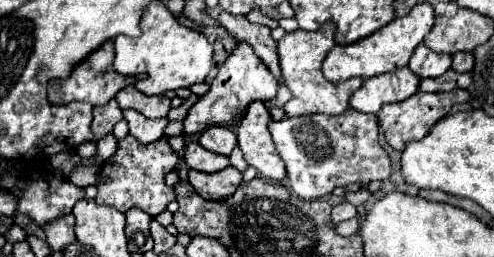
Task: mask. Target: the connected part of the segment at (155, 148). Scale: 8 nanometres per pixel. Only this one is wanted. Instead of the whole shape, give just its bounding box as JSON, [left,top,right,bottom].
[96,136,178,216]

